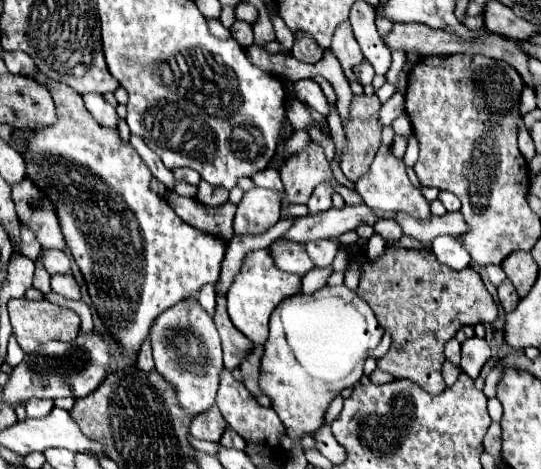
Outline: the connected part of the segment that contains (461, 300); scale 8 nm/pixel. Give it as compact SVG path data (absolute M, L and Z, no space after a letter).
M388 247L380 259L366 259L356 293L372 307L382 329L392 333L392 347L378 361L378 367L396 379L418 383L428 393L446 389L442 379L444 345L456 331L464 325L494 323L498 317L498 307L480 275L472 267L462 271L448 269L438 263L430 249L408 251Z

